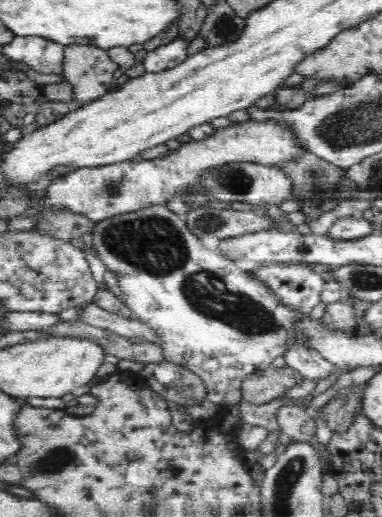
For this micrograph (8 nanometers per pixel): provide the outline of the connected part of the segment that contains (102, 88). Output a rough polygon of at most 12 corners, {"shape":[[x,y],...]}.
{"shape":[[66,46],[73,107],[111,93],[118,64],[93,46]]}

